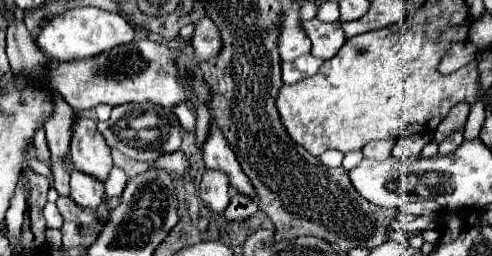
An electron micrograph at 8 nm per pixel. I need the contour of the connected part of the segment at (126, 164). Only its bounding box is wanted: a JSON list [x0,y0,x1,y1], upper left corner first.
[112,149,148,177]

